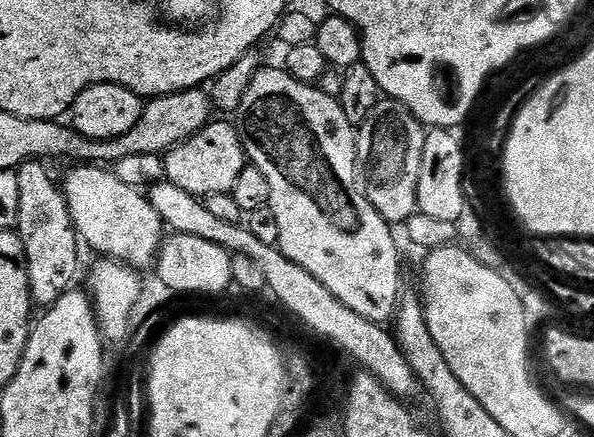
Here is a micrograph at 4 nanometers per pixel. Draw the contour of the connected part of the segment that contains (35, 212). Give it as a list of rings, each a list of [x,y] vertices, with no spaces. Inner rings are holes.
[[[30,161],[16,168],[19,181],[19,217],[17,218],[16,234],[21,237],[21,244],[25,250],[25,268],[29,274],[29,296],[38,308],[48,309],[53,306],[63,293],[67,293],[74,286],[73,278],[77,275],[77,247],[79,236],[73,227],[69,206],[65,200],[64,190],[53,184],[49,171],[41,161]]]

